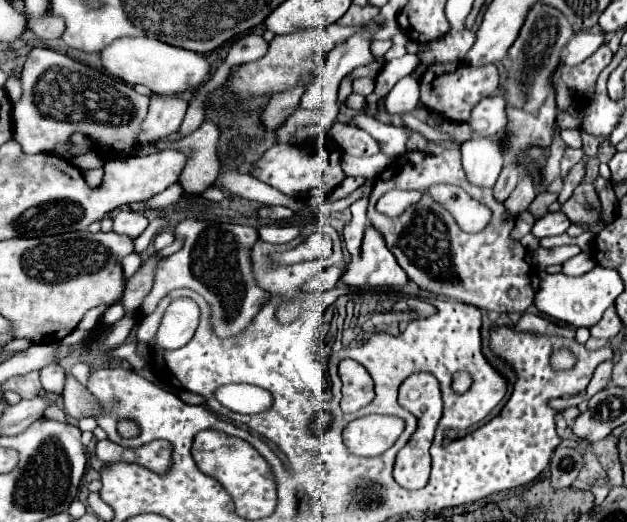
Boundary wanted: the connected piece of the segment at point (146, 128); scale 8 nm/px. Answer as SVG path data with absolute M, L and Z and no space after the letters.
M153 96L147 118L141 124L139 140L143 140L143 144L165 140L179 130L185 110L187 102L179 96Z

